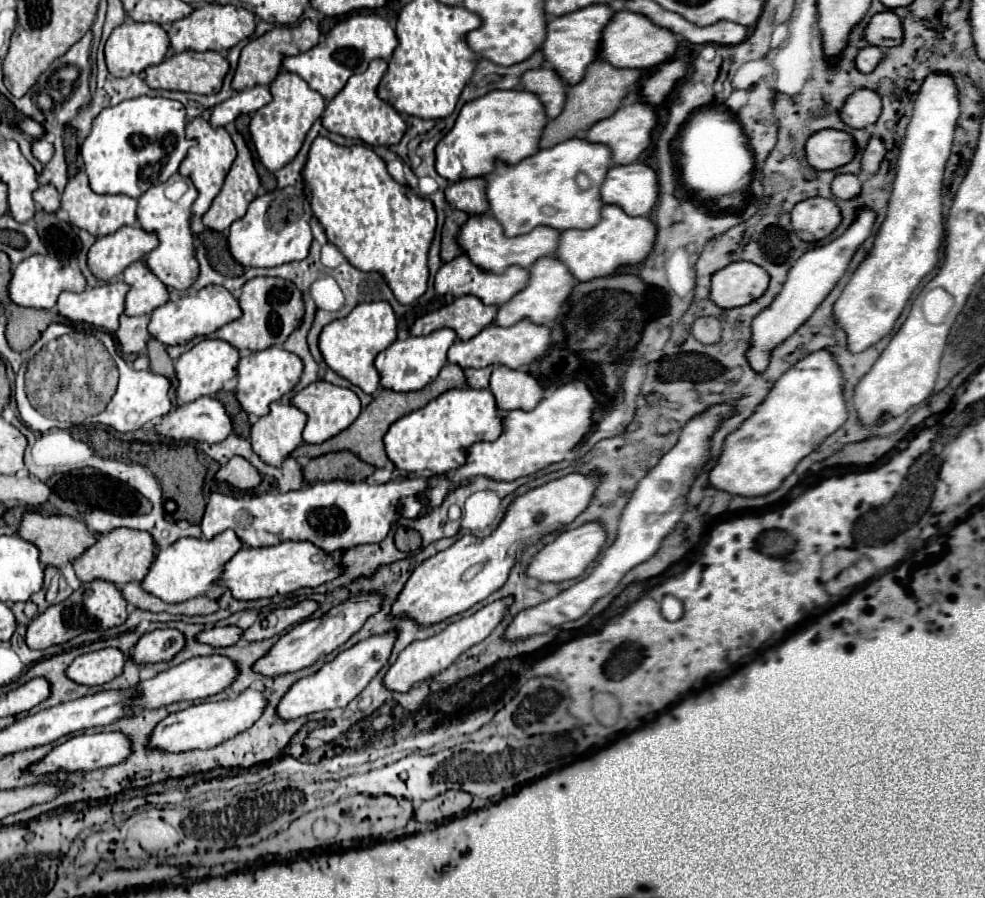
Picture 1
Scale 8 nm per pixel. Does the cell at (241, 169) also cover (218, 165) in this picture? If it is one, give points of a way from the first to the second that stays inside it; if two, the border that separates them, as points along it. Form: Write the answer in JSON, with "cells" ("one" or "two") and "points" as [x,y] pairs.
{"cells":"two","points":[[201,217],[208,211],[212,201],[222,190],[226,175],[232,163],[236,160],[236,146],[231,136]]}

